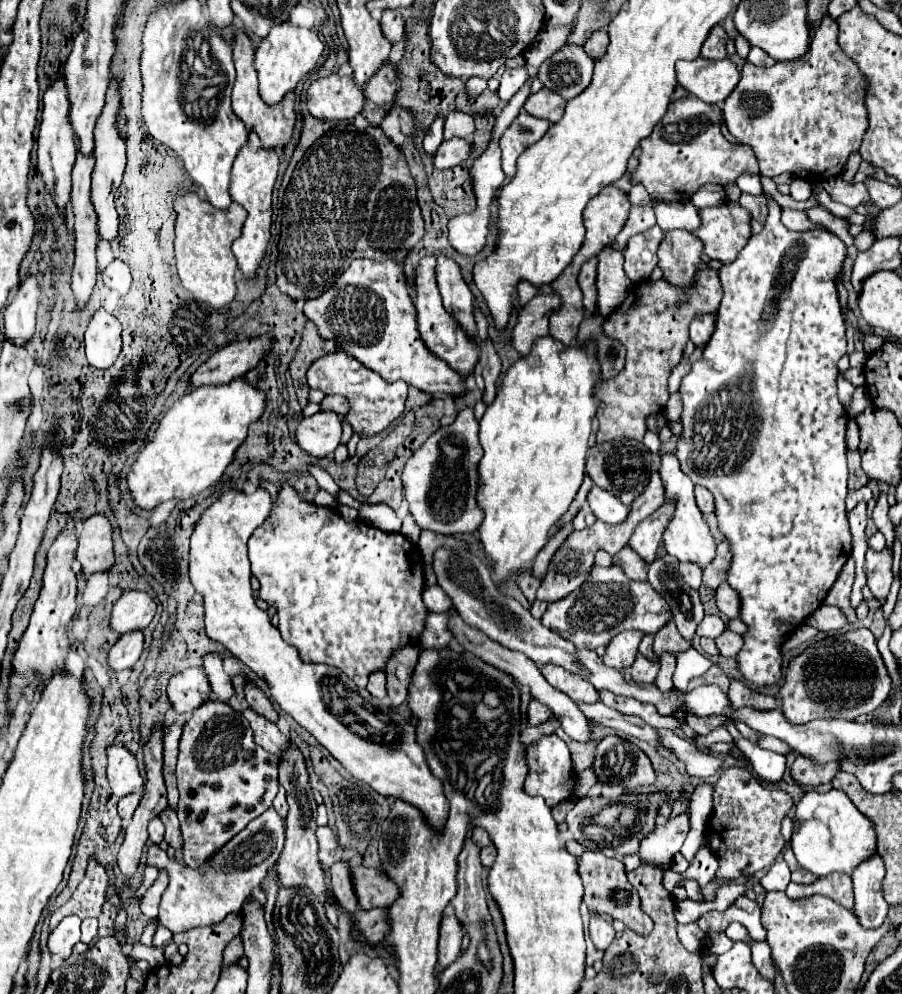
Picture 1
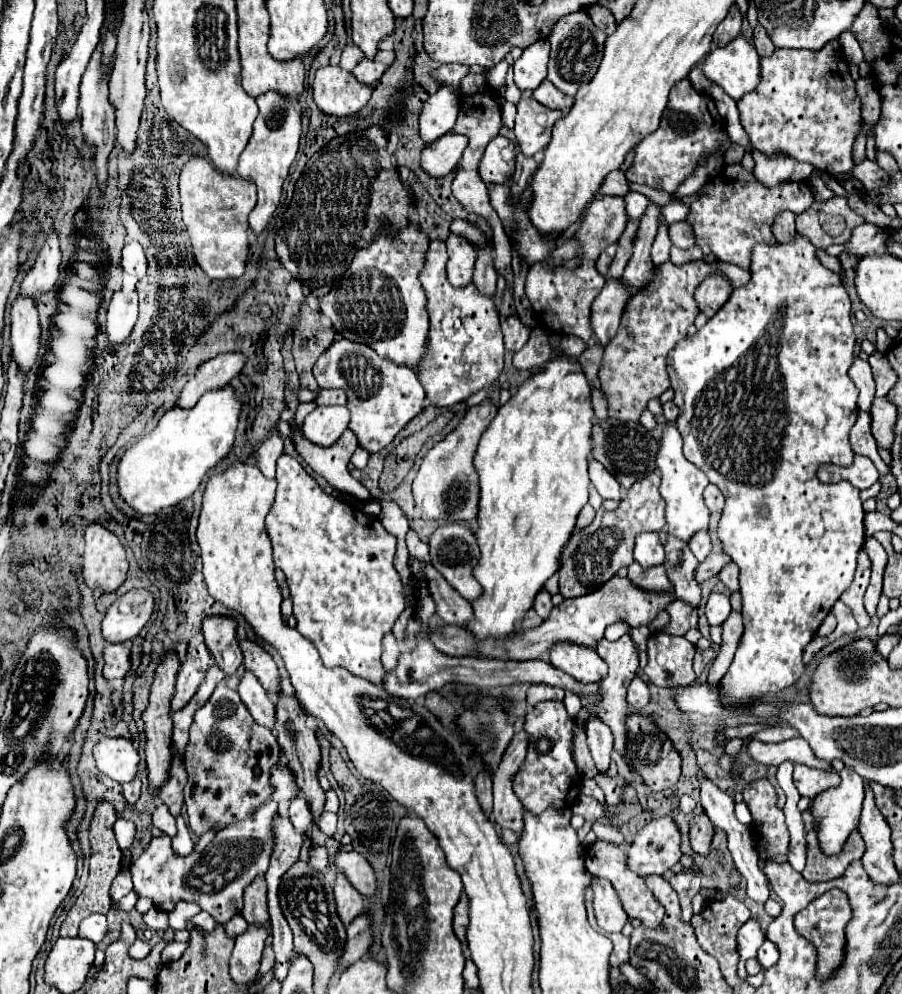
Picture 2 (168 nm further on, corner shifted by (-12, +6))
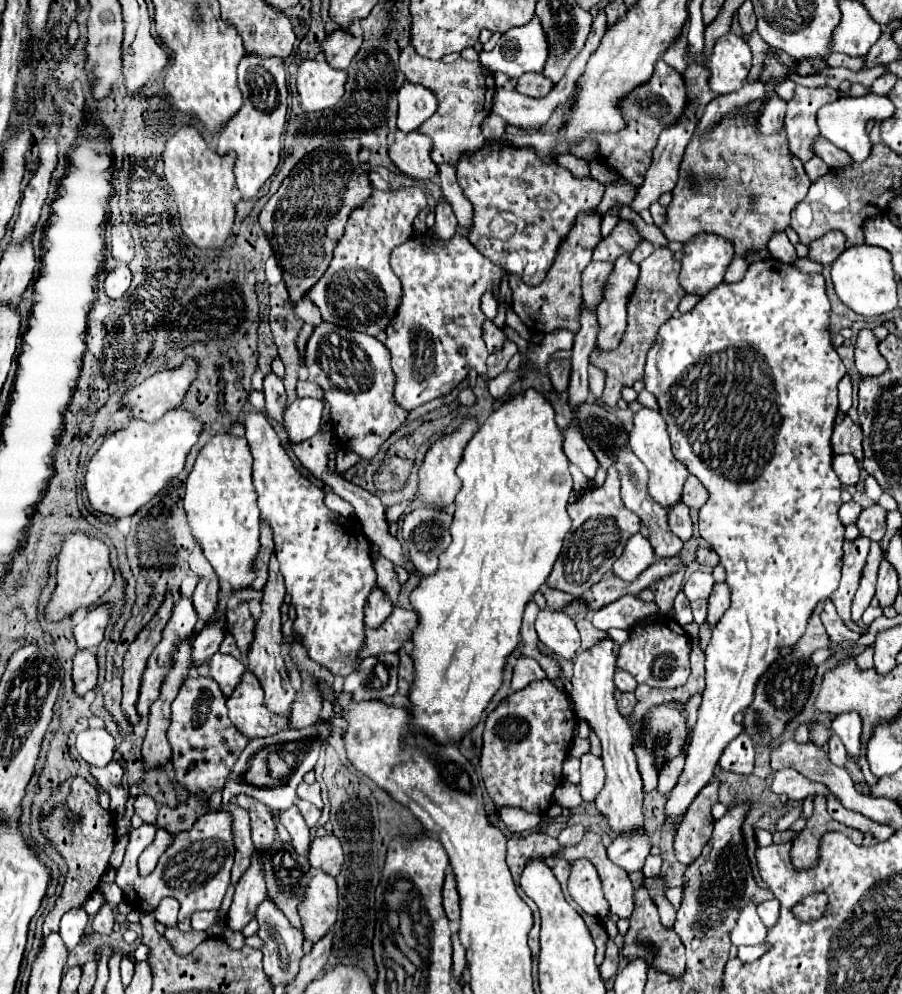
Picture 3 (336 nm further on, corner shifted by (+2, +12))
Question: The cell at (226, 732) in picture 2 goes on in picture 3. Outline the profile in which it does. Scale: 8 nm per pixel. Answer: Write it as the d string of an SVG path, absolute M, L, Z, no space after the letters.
M206 676L188 678L182 684L176 700L172 702L168 740L172 746L176 782L186 790L186 794L196 796L202 802L208 802L216 790L224 790L236 760L248 746L248 738L236 730L228 718L224 694L218 684Z

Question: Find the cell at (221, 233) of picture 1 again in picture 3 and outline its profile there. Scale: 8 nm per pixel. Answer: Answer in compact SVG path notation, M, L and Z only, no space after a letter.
M186 126L178 130L166 144L162 154L164 160L164 176L166 182L174 190L174 200L178 206L180 226L184 234L196 248L222 248L232 232L234 226L234 162L236 154L230 152L228 156L218 156L214 150L208 148L202 134Z

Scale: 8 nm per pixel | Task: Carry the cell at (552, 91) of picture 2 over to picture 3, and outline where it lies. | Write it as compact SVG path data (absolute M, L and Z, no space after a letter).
M542 74L520 76L520 80L516 84L516 90L530 98L544 98L552 88L554 88L554 84L548 78L544 78Z

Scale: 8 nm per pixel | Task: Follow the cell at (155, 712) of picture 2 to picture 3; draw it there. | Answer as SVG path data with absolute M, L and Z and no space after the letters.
M166 594L164 604L156 612L156 616L150 620L150 624L138 634L138 638L130 644L126 656L124 656L124 698L122 698L122 712L128 718L130 724L140 722L140 714L136 710L138 694L140 694L140 684L142 684L142 674L146 670L148 658L156 644L162 640L162 630L168 624L172 616L172 594Z

